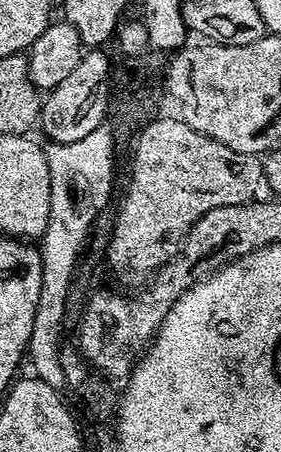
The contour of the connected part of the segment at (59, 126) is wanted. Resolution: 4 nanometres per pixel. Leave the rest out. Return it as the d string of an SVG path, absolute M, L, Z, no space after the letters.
M101 48L86 49L76 68L44 97L39 122L50 141L81 140L104 123L111 87L111 64L105 52Z

